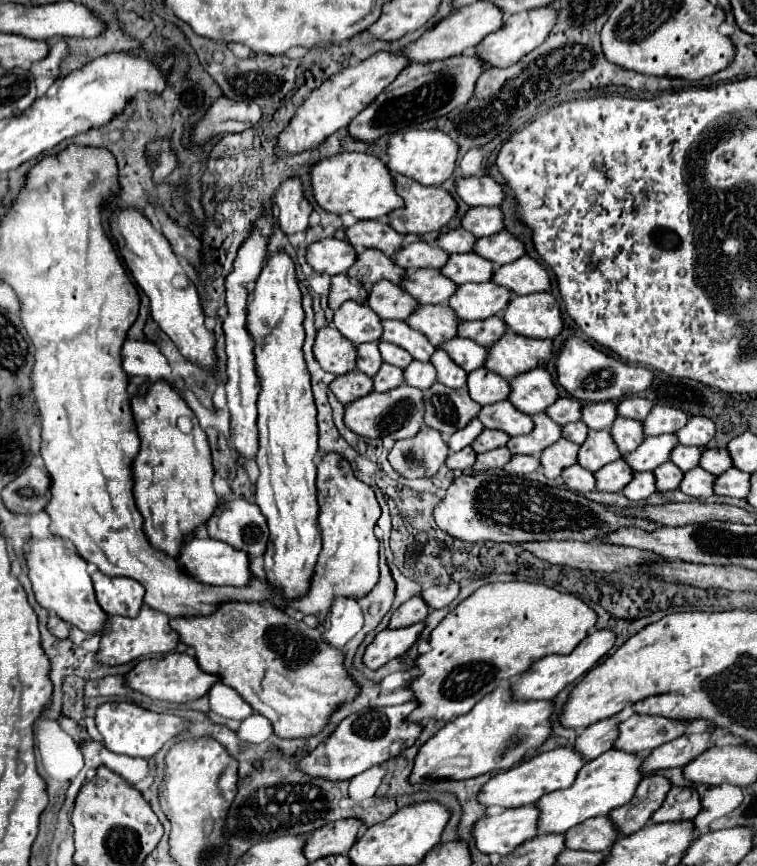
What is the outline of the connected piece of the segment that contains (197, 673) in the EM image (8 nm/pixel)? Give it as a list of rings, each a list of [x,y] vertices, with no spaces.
[[[169,652],[163,656],[155,656],[155,658],[145,658],[141,662],[137,662],[127,674],[125,674],[125,686],[133,692],[139,692],[147,698],[153,700],[165,700],[165,702],[173,702],[173,704],[185,704],[191,700],[201,698],[203,694],[207,694],[207,690],[217,682],[217,676],[205,674],[195,656],[193,654],[181,654],[181,652]]]

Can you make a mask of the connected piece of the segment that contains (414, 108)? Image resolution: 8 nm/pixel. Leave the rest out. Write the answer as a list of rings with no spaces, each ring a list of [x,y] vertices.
[[[453,56],[441,62],[431,64],[409,64],[405,70],[399,72],[397,80],[391,82],[353,122],[347,126],[347,132],[353,140],[361,142],[375,142],[385,134],[397,134],[409,128],[415,128],[427,120],[441,118],[451,110],[463,106],[471,94],[473,86],[483,72],[483,64],[477,56]]]

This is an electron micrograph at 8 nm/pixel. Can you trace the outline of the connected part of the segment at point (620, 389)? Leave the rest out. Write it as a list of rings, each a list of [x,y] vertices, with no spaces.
[[[569,338],[563,346],[563,350],[557,356],[557,382],[577,400],[581,402],[601,402],[601,400],[617,400],[629,394],[637,394],[643,392],[651,386],[653,382],[653,372],[637,366],[637,364],[629,364],[623,362],[621,358],[609,356],[603,350],[591,346],[587,340],[583,338]]]

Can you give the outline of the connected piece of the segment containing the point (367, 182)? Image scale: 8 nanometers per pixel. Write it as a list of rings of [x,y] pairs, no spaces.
[[[345,152],[333,158],[327,158],[313,166],[313,196],[321,208],[333,214],[353,214],[359,220],[379,220],[391,214],[393,210],[403,208],[403,198],[395,192],[393,174],[385,162],[373,154]]]

